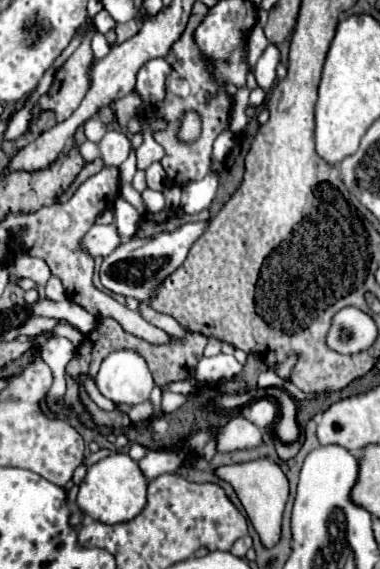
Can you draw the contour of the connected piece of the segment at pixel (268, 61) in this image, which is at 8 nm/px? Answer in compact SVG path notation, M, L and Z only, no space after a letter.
M269 44L269 46L265 48L265 52L261 54L257 66L255 66L257 84L259 84L259 88L263 88L266 93L268 93L274 85L275 68L277 68L279 62L281 62L281 52L279 52L279 48L273 46L273 44Z

